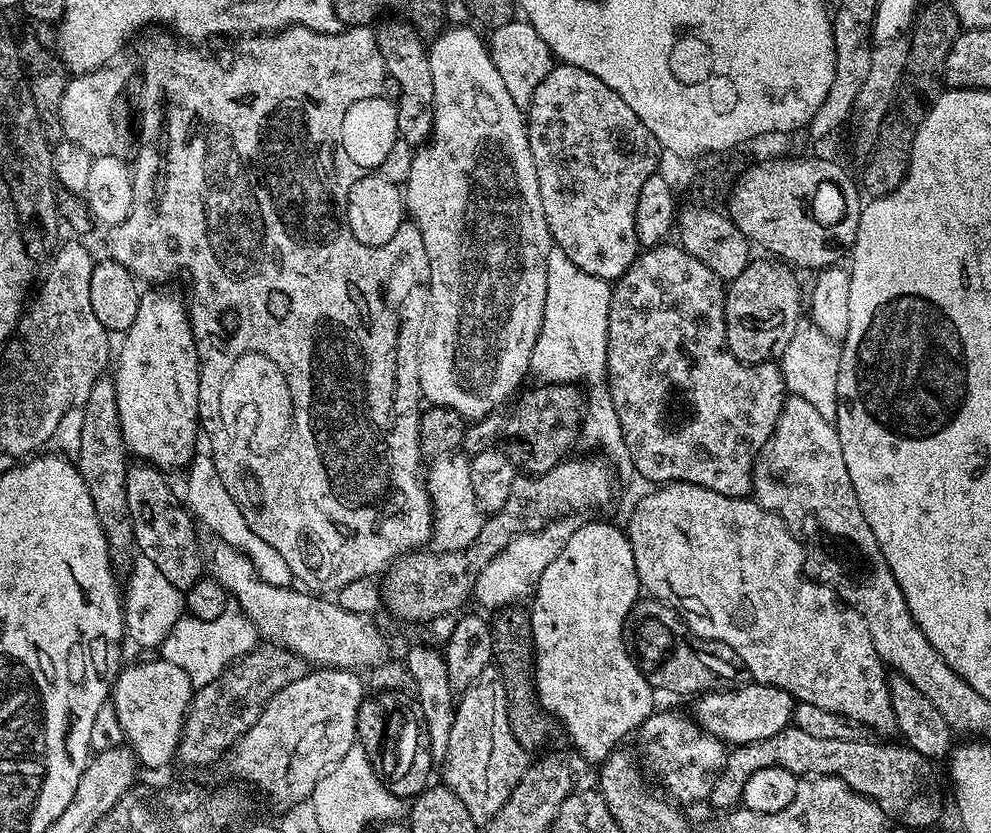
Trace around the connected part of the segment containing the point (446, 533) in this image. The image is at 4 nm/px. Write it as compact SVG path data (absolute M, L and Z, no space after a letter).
M463 451L437 456L426 468L426 487L432 497L431 547L437 553L463 552L478 538L485 517L476 502L474 486L470 486L470 460Z

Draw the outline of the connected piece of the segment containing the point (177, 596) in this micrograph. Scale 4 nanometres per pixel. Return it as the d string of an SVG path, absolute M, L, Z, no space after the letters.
M137 555L130 566L130 578L128 580L128 588L126 584L126 599L124 607L124 622L125 633L129 638L136 642L142 648L159 649L165 638L169 636L170 630L180 620L184 614L184 594L181 589L178 589L172 582L167 581L167 577L163 576L162 570L158 569L150 558L142 555Z

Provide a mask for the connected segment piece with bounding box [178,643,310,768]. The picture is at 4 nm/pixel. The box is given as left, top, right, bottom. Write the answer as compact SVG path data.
M265 643L240 657L221 676L214 678L214 682L199 685L198 691L192 697L180 735L179 763L189 764L192 768L204 768L207 764L214 763L219 756L221 759L229 748L240 741L242 734L246 734L246 730L250 730L250 726L258 722L264 709L264 676L272 686L279 686L305 676L309 671L308 661L295 656L286 648Z

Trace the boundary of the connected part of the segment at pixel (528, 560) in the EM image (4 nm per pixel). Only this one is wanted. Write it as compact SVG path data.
M561 518L549 524L541 532L527 532L515 536L476 576L474 600L477 600L482 607L494 608L493 610L519 605L522 602L519 600L527 601L539 584L546 566L550 566L550 562L558 558L562 546L572 537L573 531L574 524L571 524L568 518Z

